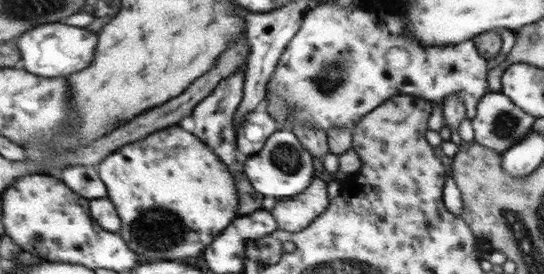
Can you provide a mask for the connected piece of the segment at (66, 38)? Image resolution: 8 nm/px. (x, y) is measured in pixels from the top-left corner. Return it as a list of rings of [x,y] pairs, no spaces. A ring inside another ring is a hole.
[[[62,21],[35,27],[18,37],[17,41],[26,71],[40,77],[66,77],[86,69],[94,61],[99,34]]]

